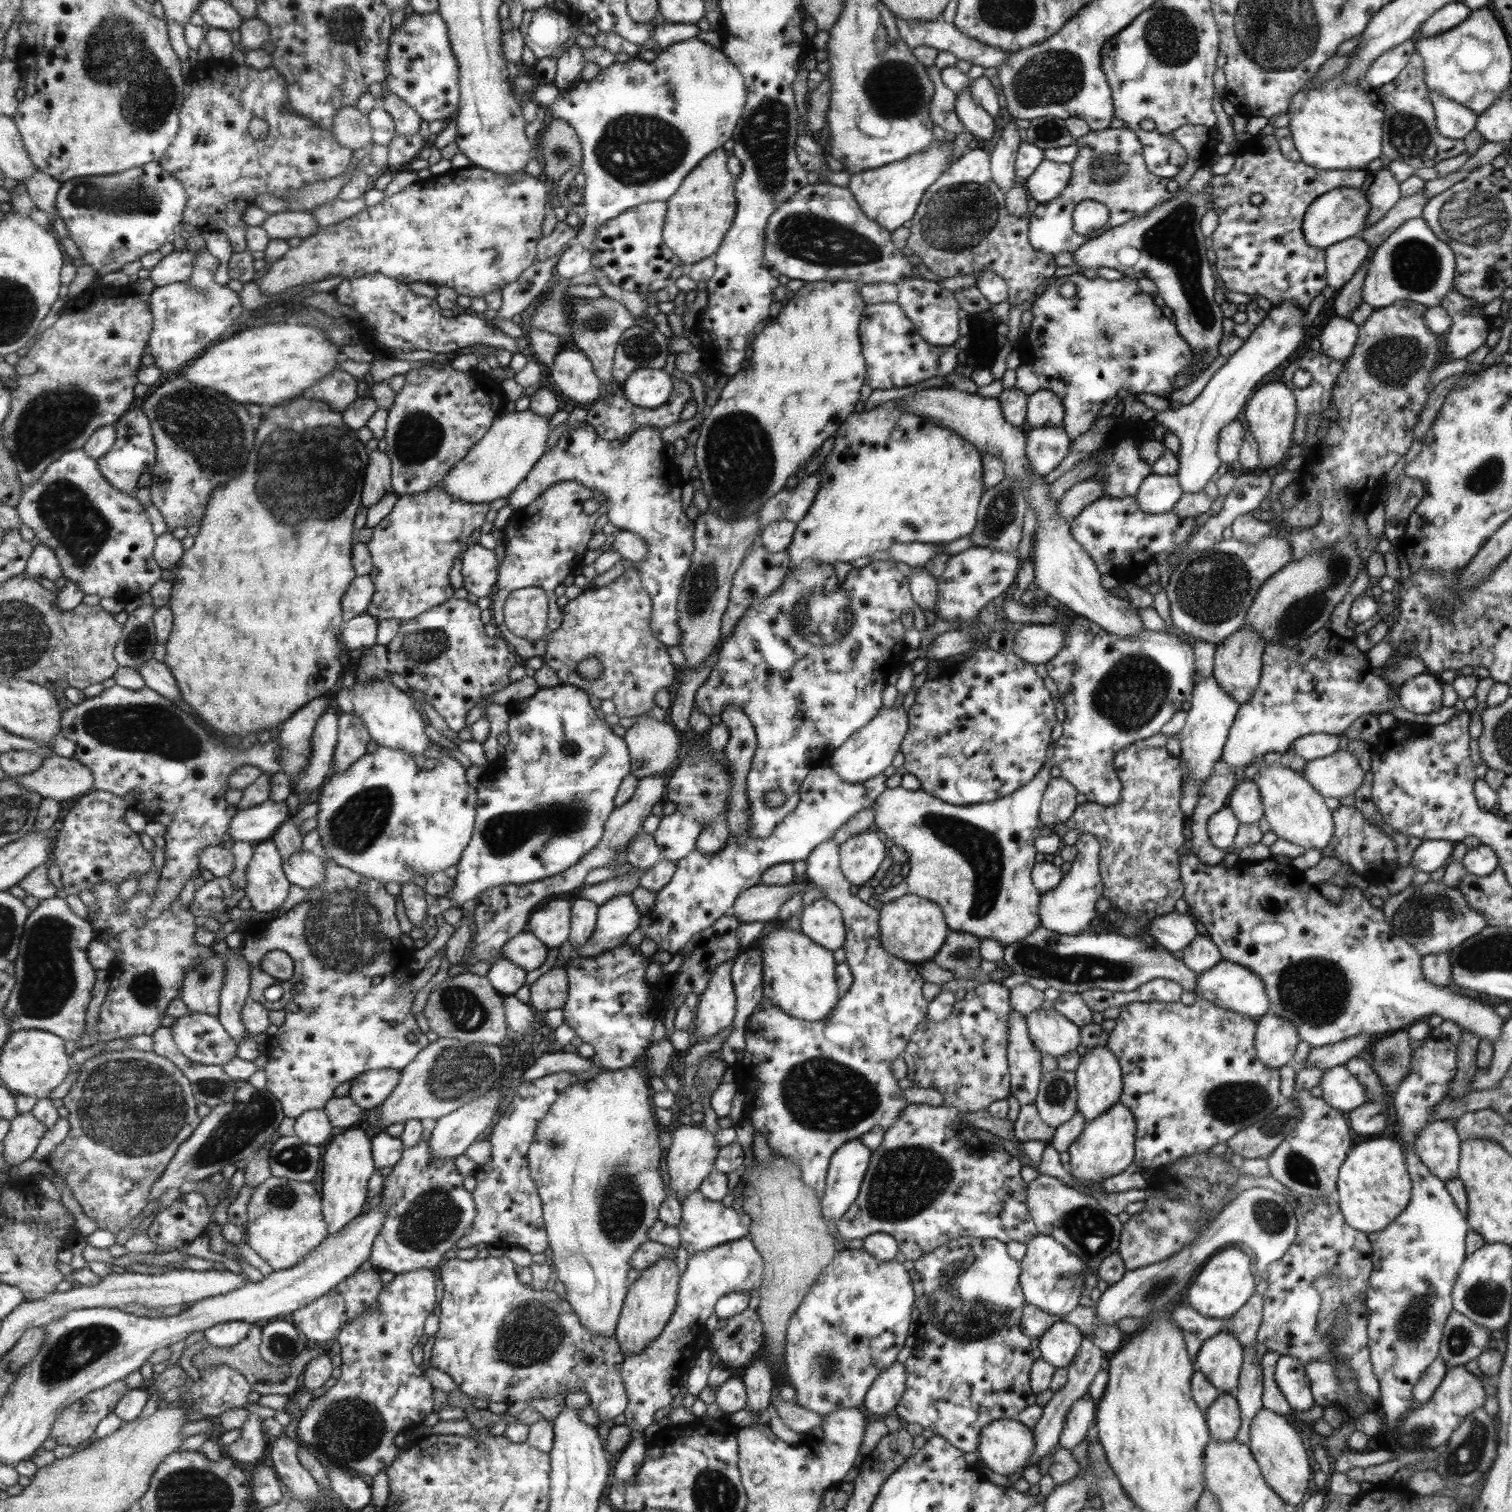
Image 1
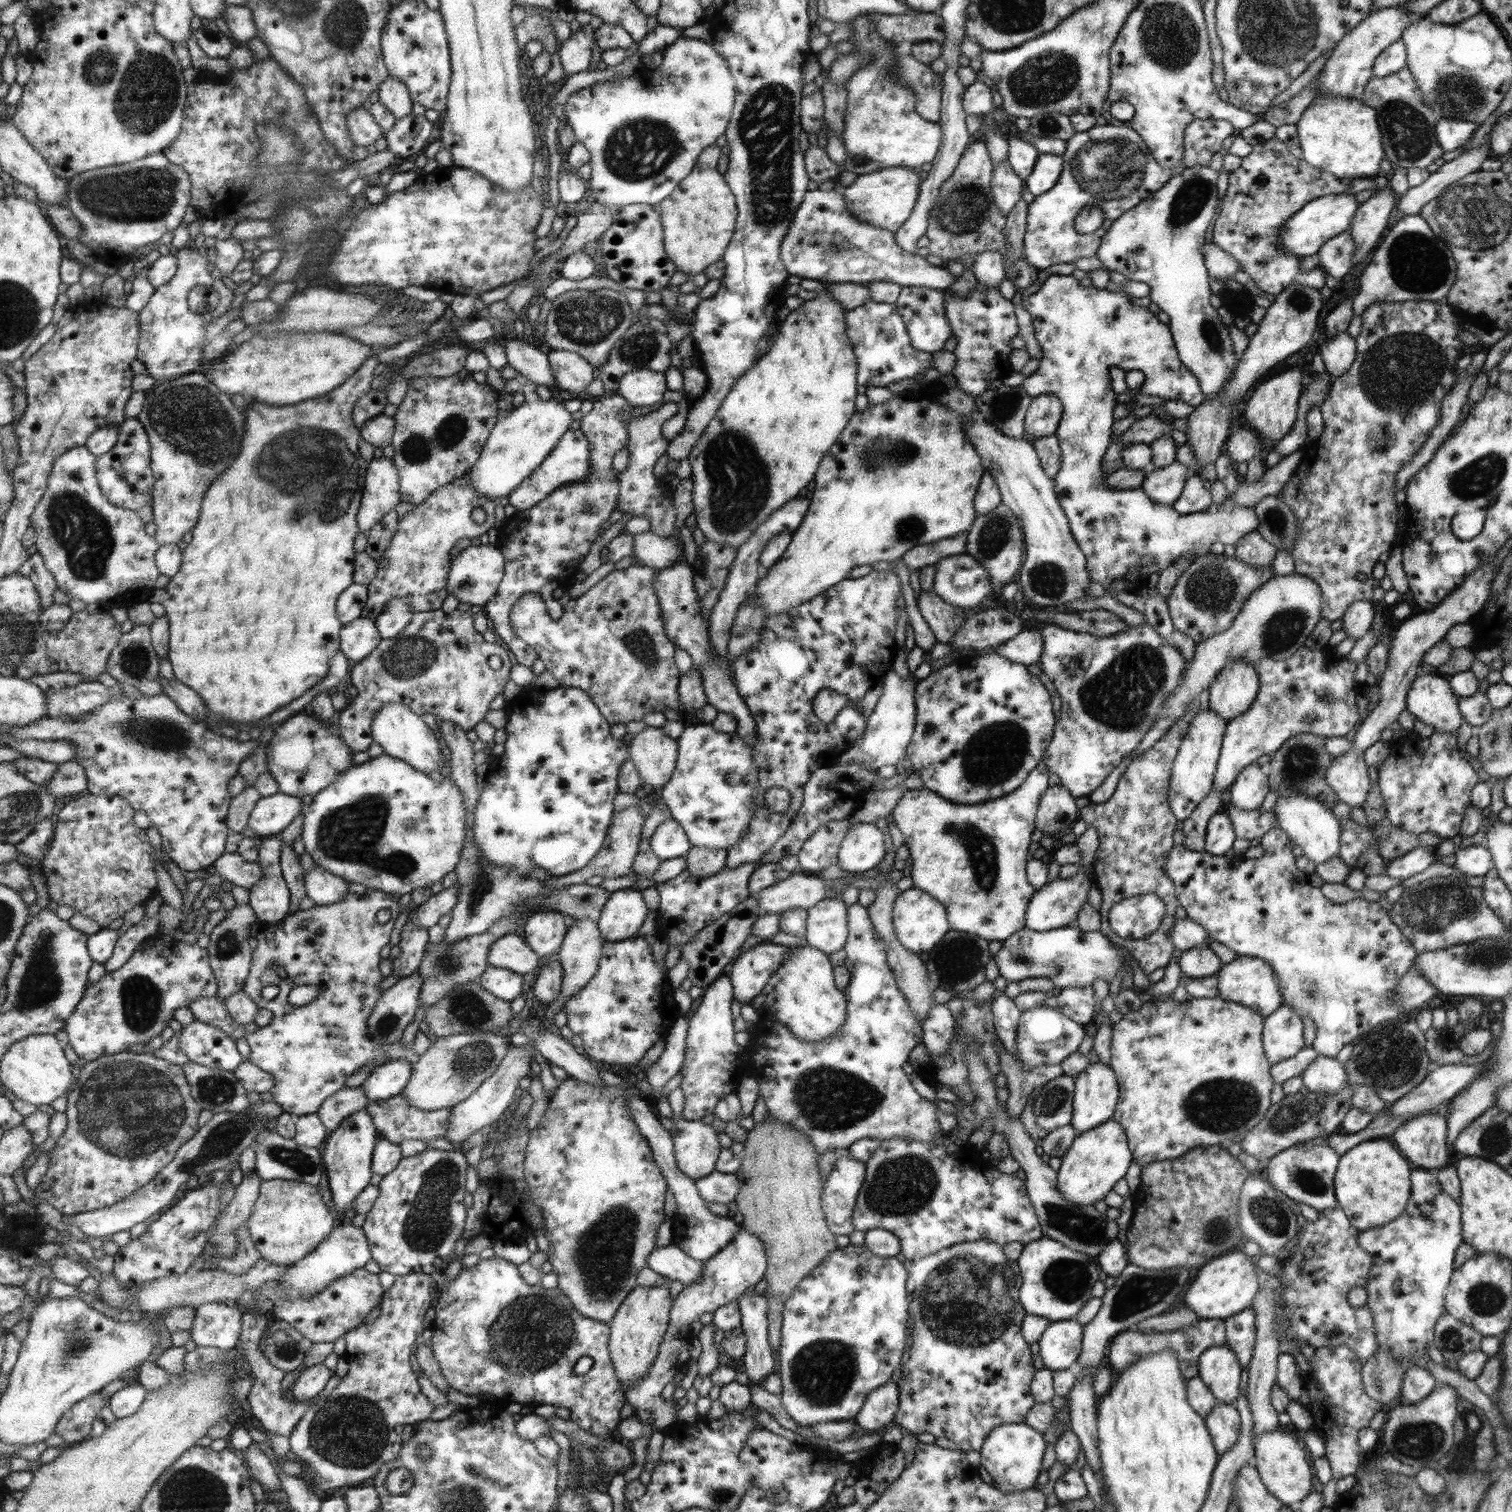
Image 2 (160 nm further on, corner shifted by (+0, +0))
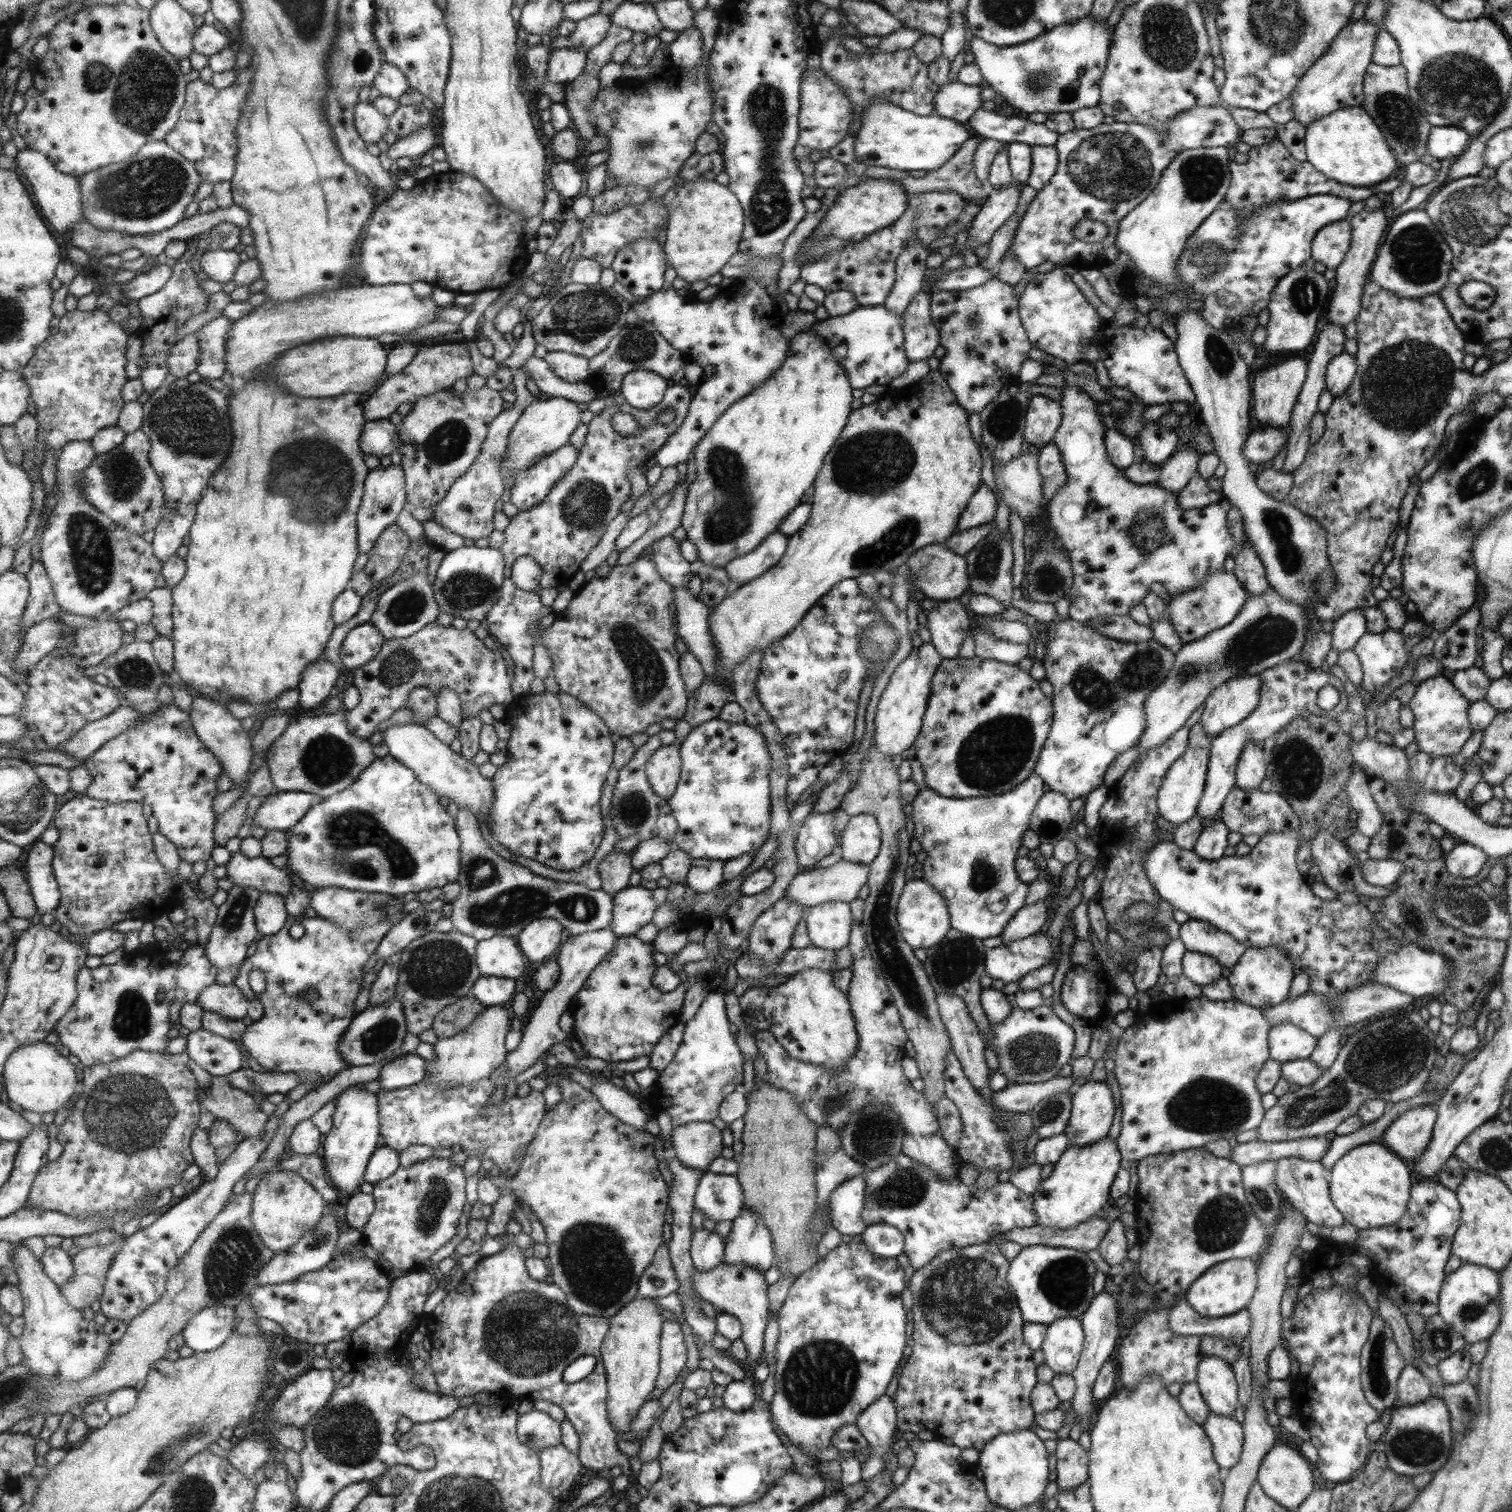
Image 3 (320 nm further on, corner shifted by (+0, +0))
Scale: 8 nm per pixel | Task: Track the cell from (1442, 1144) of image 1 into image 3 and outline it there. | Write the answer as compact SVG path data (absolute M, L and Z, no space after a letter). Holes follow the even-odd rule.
M1415 1105L1405 1110L1383 1131L1383 1144L1399 1155L1399 1158L1413 1161L1421 1157L1429 1145L1436 1117L1434 1106Z

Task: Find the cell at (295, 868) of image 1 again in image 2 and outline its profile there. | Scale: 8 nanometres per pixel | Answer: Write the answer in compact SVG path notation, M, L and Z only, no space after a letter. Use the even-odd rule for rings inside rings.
M315 865L306 873L308 898L316 906L331 906L345 900L350 893L350 886L344 878L335 876L322 866Z

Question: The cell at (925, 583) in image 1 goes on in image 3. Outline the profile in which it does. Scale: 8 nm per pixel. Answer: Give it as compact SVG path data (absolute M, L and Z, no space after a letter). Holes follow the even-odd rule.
M955 599L935 602L933 609L926 613L930 642L943 659L957 658L963 638L971 634L973 621L967 615L969 612Z

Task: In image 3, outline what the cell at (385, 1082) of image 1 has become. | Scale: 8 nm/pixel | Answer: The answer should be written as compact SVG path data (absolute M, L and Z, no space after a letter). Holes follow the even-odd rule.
M417 1053L393 1058L381 1071L379 1082L383 1089L407 1089L427 1077L427 1062Z

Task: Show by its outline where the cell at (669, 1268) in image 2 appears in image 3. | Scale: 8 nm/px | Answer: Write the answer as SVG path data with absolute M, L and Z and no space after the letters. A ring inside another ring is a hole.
M722 1263L711 1270L696 1270L694 1283L703 1301L711 1306L717 1306L723 1313L734 1316L741 1325L740 1341L747 1349L747 1360L757 1362L763 1356L762 1342L764 1328L768 1324L768 1285L763 1279L763 1272L743 1266Z

